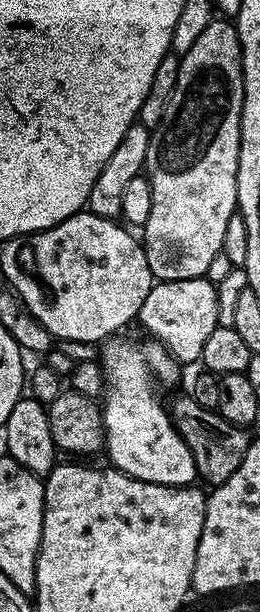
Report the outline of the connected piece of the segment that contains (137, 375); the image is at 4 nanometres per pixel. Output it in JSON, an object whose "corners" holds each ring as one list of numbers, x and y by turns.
{"corners":[[142,337,137,343,134,339,120,338,111,338,100,351,105,372,104,402,101,404,106,426,104,455,111,459,113,470,123,471,129,479,169,487,193,484,199,478,196,461,174,427,161,395,165,383,177,381,180,364,157,339]]}

